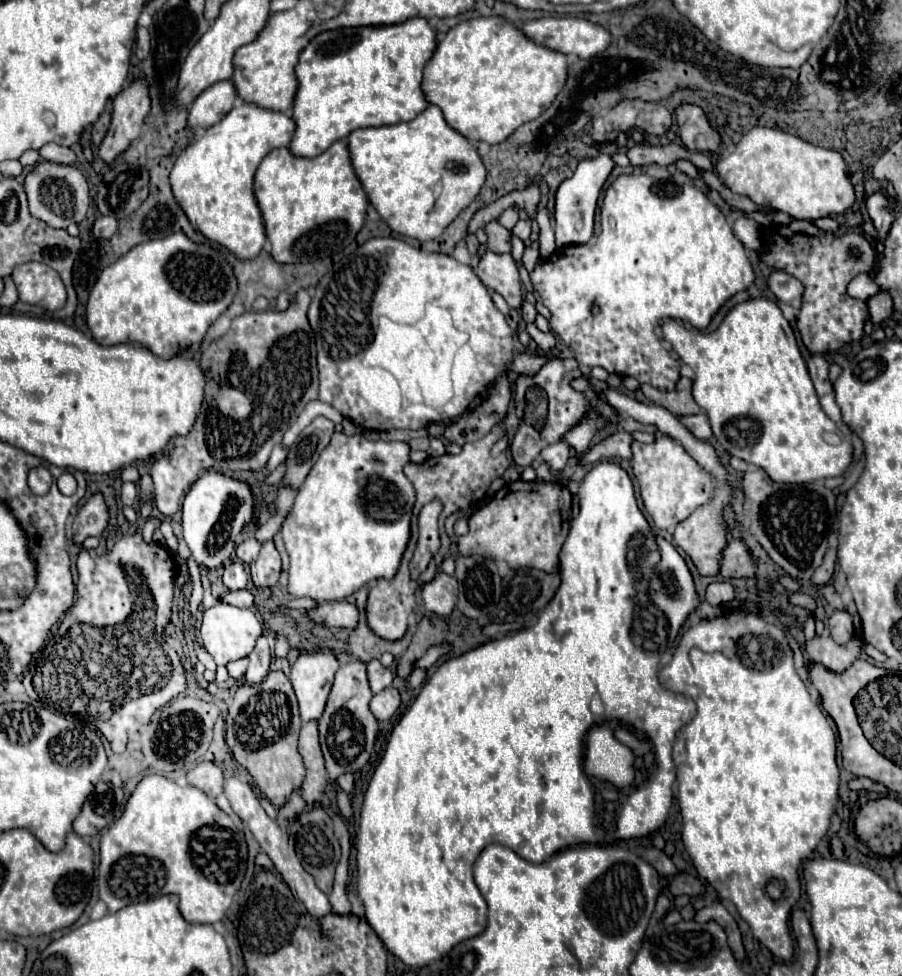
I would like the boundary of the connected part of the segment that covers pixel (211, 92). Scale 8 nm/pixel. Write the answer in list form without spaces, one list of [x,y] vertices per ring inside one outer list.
[[[217,81],[207,87],[189,109],[189,125],[197,131],[199,127],[211,127],[219,123],[235,105],[237,89],[233,81]]]

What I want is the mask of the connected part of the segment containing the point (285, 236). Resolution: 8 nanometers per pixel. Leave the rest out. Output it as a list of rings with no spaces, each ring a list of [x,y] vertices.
[[[345,139],[335,141],[325,153],[311,159],[295,157],[289,147],[273,149],[257,169],[255,195],[263,213],[267,239],[271,241],[271,255],[279,263],[309,263],[345,249],[361,231],[369,207],[367,193],[363,191],[363,185],[351,165]]]

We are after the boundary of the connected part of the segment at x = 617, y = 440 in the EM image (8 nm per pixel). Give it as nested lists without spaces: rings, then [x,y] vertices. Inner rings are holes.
[[[627,431],[609,435],[601,443],[597,443],[595,447],[591,447],[589,455],[585,455],[585,459],[581,459],[581,463],[597,463],[603,457],[605,459],[611,459],[611,457],[631,459],[631,443],[633,443],[633,437]]]

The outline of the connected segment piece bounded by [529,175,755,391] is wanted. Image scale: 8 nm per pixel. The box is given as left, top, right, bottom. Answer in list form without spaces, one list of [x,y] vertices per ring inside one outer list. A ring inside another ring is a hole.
[[[621,175],[613,181],[613,185],[607,189],[605,193],[605,199],[603,199],[603,207],[601,207],[601,235],[597,237],[595,245],[593,247],[585,247],[585,245],[575,245],[575,247],[563,247],[563,249],[555,249],[551,253],[551,257],[543,263],[543,265],[537,265],[531,273],[529,273],[529,279],[531,279],[531,285],[535,289],[535,293],[539,295],[541,303],[551,311],[551,331],[563,341],[565,347],[573,349],[575,353],[575,359],[579,361],[579,365],[585,365],[585,367],[603,367],[605,371],[609,373],[615,373],[619,377],[635,377],[639,383],[647,383],[647,385],[653,385],[655,389],[659,391],[673,391],[675,389],[675,383],[679,381],[679,369],[681,369],[681,363],[677,359],[673,359],[661,345],[659,337],[655,335],[655,327],[657,323],[663,319],[663,317],[677,317],[681,321],[687,321],[691,323],[693,327],[697,329],[705,329],[711,321],[711,317],[719,311],[719,307],[729,301],[735,293],[739,291],[745,291],[755,275],[753,275],[753,267],[747,259],[747,253],[743,249],[743,243],[733,235],[733,229],[729,227],[727,223],[727,217],[723,215],[723,211],[713,203],[709,201],[709,197],[699,191],[697,187],[693,187],[691,183],[683,181],[683,183],[675,183],[673,179],[659,179],[659,177],[651,177],[651,175]],[[597,305],[599,311],[593,313],[591,307]]]

